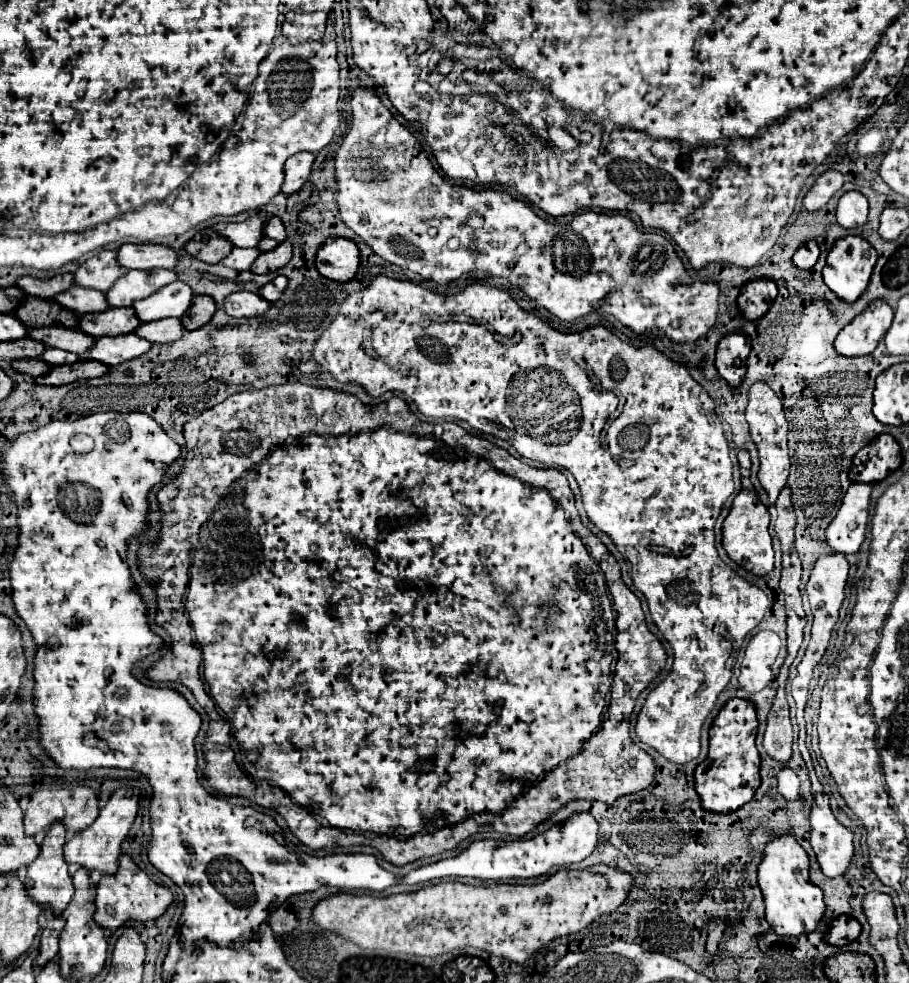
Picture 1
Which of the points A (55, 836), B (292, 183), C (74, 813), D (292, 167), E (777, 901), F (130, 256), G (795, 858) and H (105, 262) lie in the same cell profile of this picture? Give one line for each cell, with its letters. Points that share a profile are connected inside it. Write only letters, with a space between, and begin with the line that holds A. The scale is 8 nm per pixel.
A
B D
C
E G
F
H

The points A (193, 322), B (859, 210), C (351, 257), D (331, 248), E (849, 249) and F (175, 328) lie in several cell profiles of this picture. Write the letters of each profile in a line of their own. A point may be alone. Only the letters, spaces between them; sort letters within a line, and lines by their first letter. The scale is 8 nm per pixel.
A
B
C D
E
F

